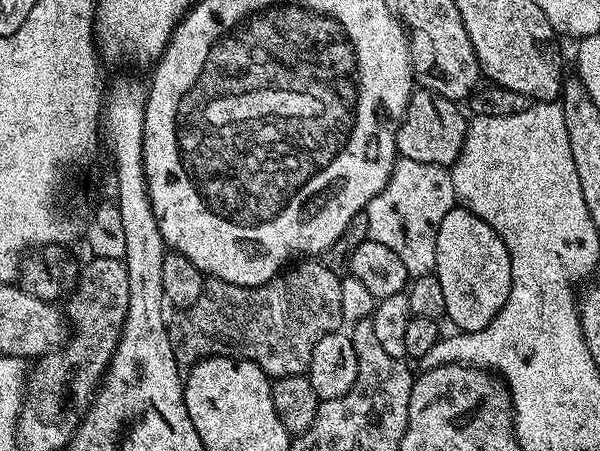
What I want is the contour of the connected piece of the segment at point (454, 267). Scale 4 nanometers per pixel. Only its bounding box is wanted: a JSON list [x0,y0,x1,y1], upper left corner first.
[435,205,511,332]

